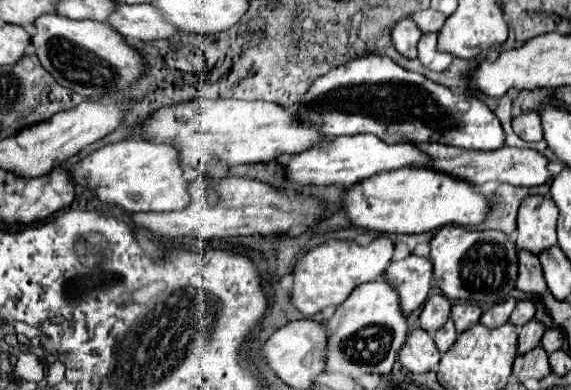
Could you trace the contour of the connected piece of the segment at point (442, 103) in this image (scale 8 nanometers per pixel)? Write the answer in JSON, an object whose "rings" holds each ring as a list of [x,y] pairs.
{"rings":[[[365,55],[331,69],[313,81],[309,93],[301,99],[301,119],[321,125],[321,131],[333,139],[339,135],[373,133],[385,143],[417,141],[445,143],[467,149],[501,149],[505,131],[495,113],[477,97],[453,91],[411,73],[385,55]]]}

